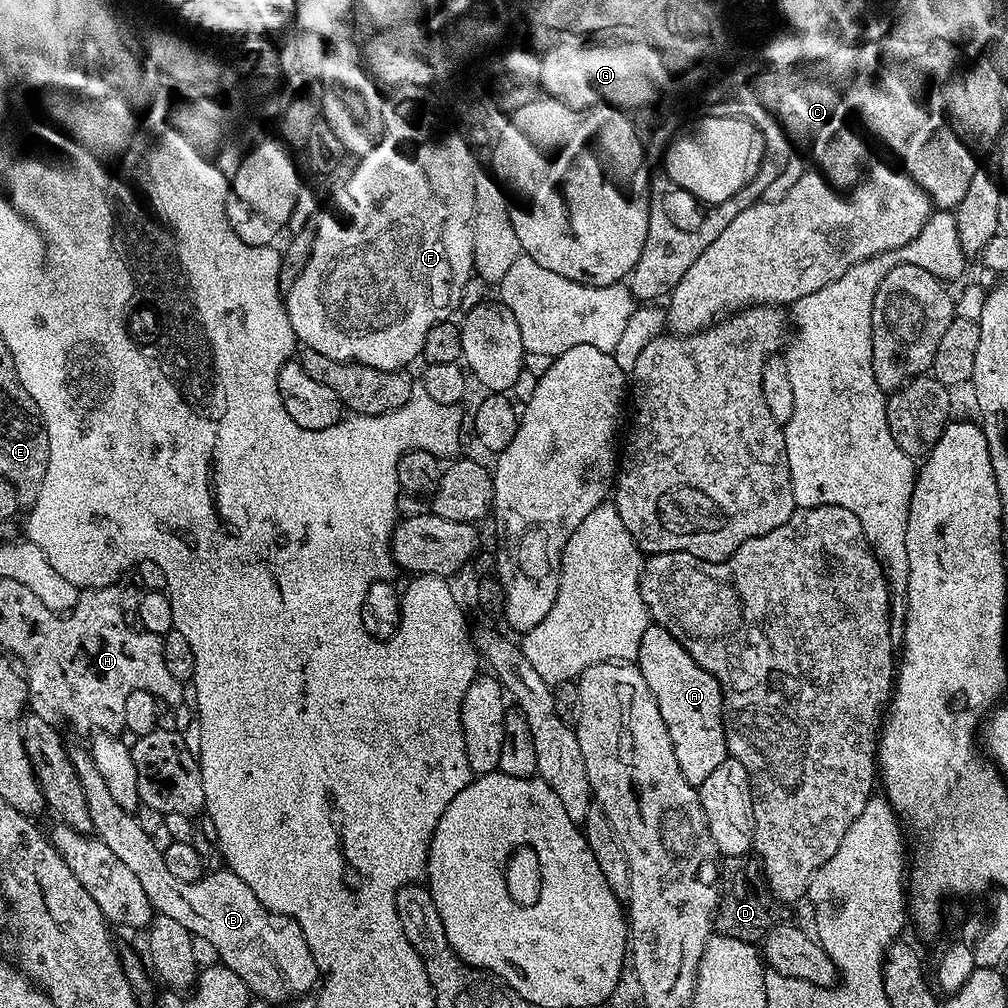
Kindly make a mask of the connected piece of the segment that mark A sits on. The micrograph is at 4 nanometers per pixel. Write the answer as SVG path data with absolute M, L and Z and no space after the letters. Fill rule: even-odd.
M649 623L646 634L642 634L642 646L638 646L638 654L635 658L642 678L646 678L646 686L650 686L650 694L658 702L658 714L662 714L662 722L666 722L666 730L670 734L670 742L674 746L674 758L678 758L678 766L682 770L682 778L694 786L706 782L706 777L722 762L729 759L726 746L726 734L724 733L724 692L720 684L709 672L702 670L694 658L670 634L659 624Z

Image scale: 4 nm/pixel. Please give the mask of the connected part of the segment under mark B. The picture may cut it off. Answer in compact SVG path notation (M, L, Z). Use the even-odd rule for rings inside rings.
M73 747L71 754L72 765L86 794L92 832L99 840L106 842L106 846L114 850L114 855L137 875L138 882L142 882L146 896L159 915L174 918L186 926L193 936L210 941L218 949L220 963L234 970L234 974L248 984L253 997L261 996L276 1004L287 992L308 994L317 987L314 954L294 921L287 918L275 920L273 913L264 908L262 902L258 902L254 890L250 890L250 886L246 886L246 882L242 882L242 878L238 878L238 874L231 870L209 871L200 880L192 882L182 882L170 874L164 854L154 848L151 835L142 830L131 811L122 809L114 802L105 778L98 774L98 766L94 766L91 751L87 747Z

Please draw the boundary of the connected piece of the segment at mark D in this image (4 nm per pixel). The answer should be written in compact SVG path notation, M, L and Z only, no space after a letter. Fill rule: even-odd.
M730 856L722 864L722 895L716 905L714 928L719 935L744 940L748 944L763 941L768 931L778 923L778 901L768 888L759 859L747 856Z

